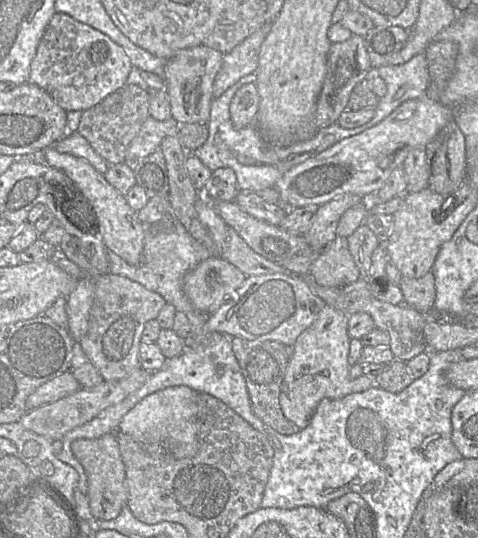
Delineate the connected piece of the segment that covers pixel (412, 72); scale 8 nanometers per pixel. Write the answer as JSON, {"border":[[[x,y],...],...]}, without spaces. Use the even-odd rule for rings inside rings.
{"border":[[[424,53],[416,54],[412,59],[403,64],[379,67],[374,70],[374,73],[384,80],[387,92],[383,97],[379,98],[375,107],[374,116],[370,121],[365,123],[365,125],[372,122],[372,126],[374,126],[390,115],[403,102],[426,96],[427,88],[429,86],[429,72],[428,63]]]}

